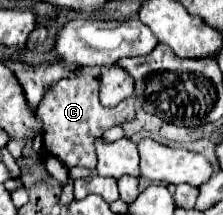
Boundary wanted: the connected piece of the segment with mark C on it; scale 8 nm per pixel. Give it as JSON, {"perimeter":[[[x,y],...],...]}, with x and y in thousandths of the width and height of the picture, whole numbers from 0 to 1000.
{"perimeter":[[[377,340],[332,367],[314,358],[269,367],[251,405],[233,405],[206,433],[206,451],[188,460],[161,516],[161,535],[188,563],[188,647],[197,647],[206,702],[242,721],[251,740],[269,740],[296,777],[359,767],[404,795],[422,795],[430,777],[430,712],[422,712],[413,656],[448,637],[475,600],[538,581],[574,553],[601,553],[601,526],[610,526],[601,451],[556,460],[502,507],[457,498],[439,470],[439,358],[377,349]]]}

